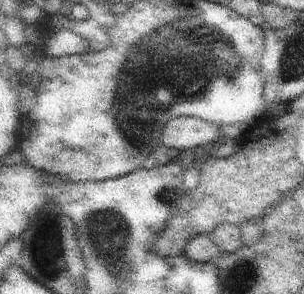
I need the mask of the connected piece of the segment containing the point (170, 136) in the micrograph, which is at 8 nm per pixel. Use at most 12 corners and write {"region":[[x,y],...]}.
{"region":[[194,116],[169,119],[164,145],[200,151],[222,135],[218,125]]}

